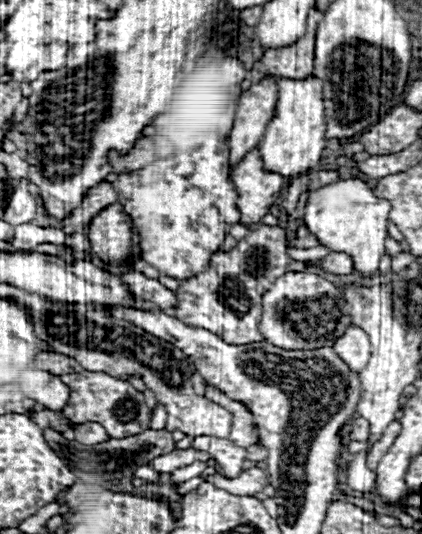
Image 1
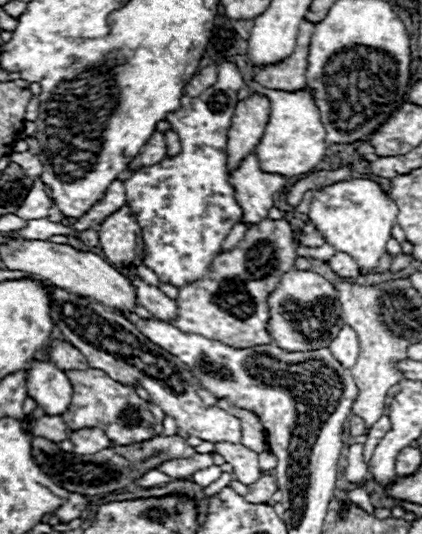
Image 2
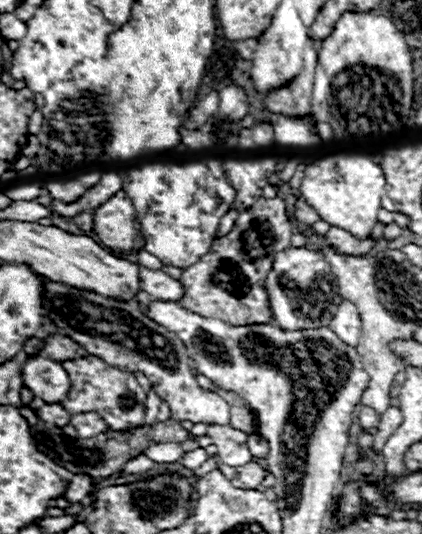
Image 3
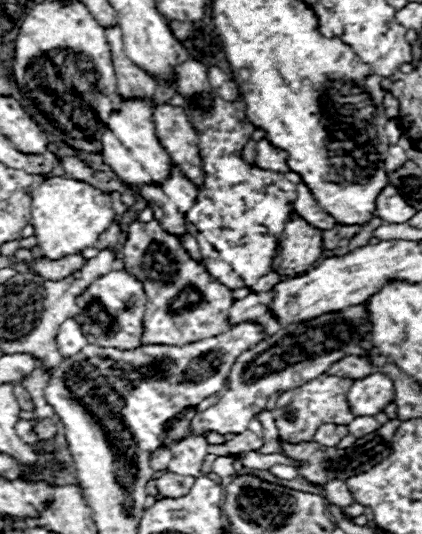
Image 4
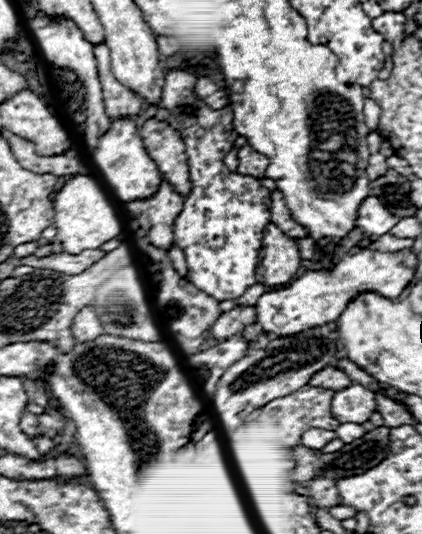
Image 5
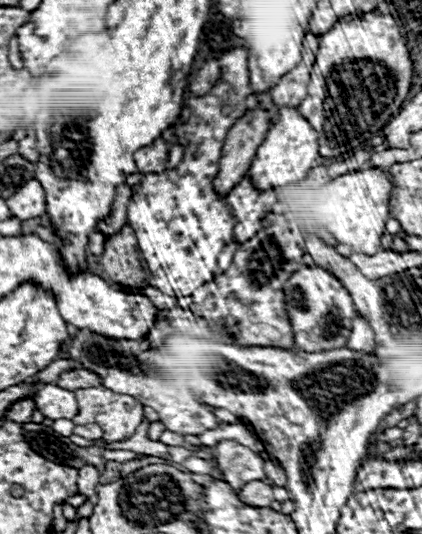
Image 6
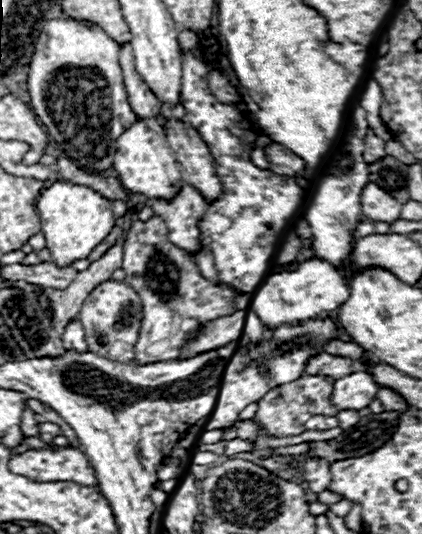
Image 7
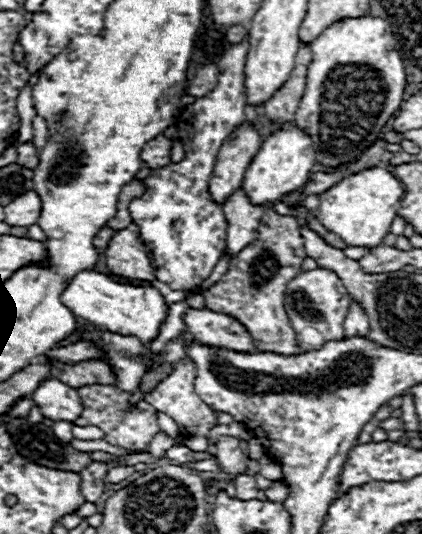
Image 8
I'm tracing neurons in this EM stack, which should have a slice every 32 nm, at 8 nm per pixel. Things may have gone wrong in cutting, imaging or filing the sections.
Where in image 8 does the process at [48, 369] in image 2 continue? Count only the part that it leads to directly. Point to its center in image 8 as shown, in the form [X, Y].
[59, 402]

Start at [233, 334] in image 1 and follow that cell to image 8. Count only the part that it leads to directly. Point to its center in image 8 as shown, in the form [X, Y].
[253, 290]

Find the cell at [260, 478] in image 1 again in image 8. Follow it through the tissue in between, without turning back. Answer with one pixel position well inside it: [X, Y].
[246, 488]

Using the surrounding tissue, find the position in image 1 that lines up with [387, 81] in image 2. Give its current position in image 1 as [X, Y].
[386, 82]

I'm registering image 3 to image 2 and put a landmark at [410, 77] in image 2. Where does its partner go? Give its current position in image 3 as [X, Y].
[413, 99]

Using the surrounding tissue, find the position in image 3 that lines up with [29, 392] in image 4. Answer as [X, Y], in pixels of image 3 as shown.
[389, 378]

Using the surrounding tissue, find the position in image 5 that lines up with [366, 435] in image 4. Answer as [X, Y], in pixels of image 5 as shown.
[355, 440]

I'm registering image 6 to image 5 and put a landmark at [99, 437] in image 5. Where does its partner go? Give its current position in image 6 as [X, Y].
[347, 447]

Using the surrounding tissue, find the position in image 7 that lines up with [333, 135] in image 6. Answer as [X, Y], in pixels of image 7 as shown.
[99, 144]

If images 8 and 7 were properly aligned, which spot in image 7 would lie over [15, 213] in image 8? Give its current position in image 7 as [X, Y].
[390, 209]

